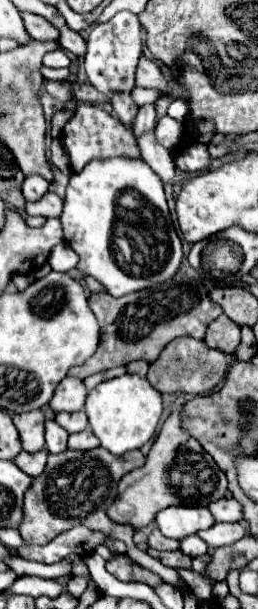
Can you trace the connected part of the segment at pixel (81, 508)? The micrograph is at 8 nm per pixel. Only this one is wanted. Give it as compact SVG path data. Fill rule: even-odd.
M96 447L90 451L66 449L64 453L58 453L58 455L48 453L48 461L46 461L42 475L38 475L32 481L32 485L26 489L26 495L24 495L24 507L22 507L24 519L18 525L22 539L28 545L46 545L56 535L60 535L76 525L84 525L88 529L98 529L102 533L110 533L112 539L124 541L127 547L126 554L133 561L160 576L165 583L181 587L183 581L175 569L164 566L159 560L137 548L133 541L134 527L132 525L114 523L106 515L108 507L116 499L118 481L126 473L130 473L132 469L138 469L142 465L144 465L144 455L140 451L128 451L120 457L108 453L104 447Z

